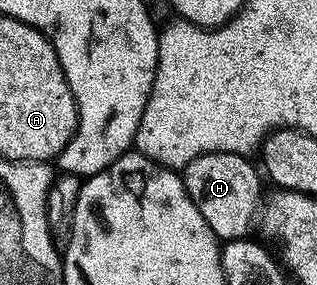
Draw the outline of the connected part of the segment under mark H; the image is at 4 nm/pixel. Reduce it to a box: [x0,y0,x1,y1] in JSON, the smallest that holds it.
[180,154,260,240]

